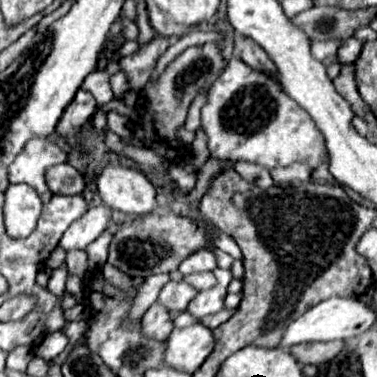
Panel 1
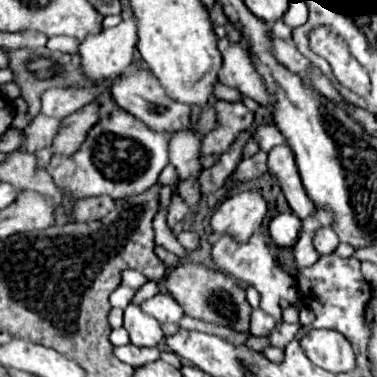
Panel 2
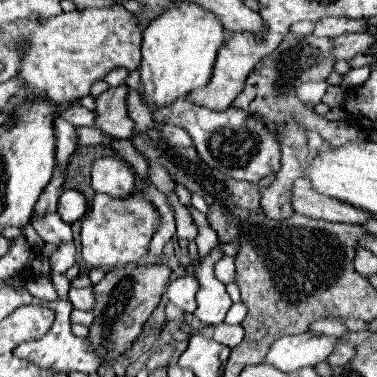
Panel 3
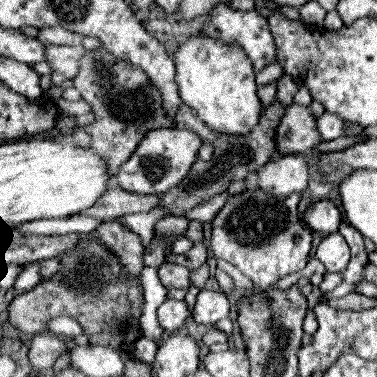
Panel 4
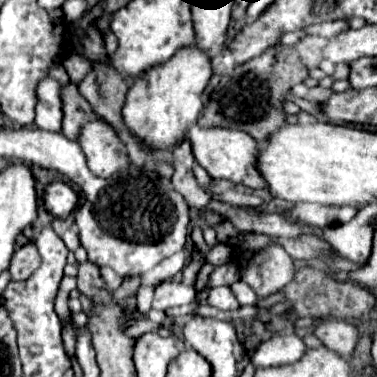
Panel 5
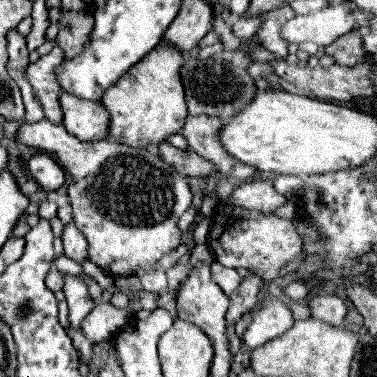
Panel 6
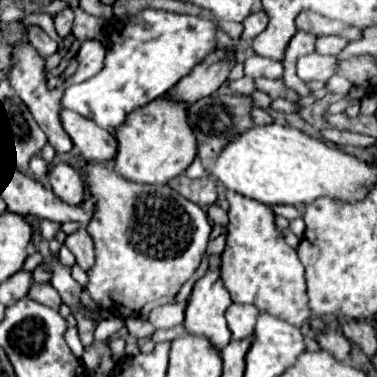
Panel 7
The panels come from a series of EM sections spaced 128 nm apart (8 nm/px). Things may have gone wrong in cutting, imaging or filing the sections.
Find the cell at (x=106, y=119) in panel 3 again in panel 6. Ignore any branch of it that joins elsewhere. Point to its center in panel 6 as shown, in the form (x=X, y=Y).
(x=41, y=76)

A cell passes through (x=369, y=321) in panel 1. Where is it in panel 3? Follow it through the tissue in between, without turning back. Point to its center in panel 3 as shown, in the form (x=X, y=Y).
(x=292, y=352)

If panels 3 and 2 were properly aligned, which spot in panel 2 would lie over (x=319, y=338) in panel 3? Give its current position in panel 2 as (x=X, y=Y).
(x=33, y=353)

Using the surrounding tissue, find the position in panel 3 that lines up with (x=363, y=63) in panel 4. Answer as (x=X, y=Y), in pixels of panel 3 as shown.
(x=29, y=49)

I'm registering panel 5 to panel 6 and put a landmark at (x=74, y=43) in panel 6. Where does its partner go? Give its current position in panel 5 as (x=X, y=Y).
(x=85, y=62)

